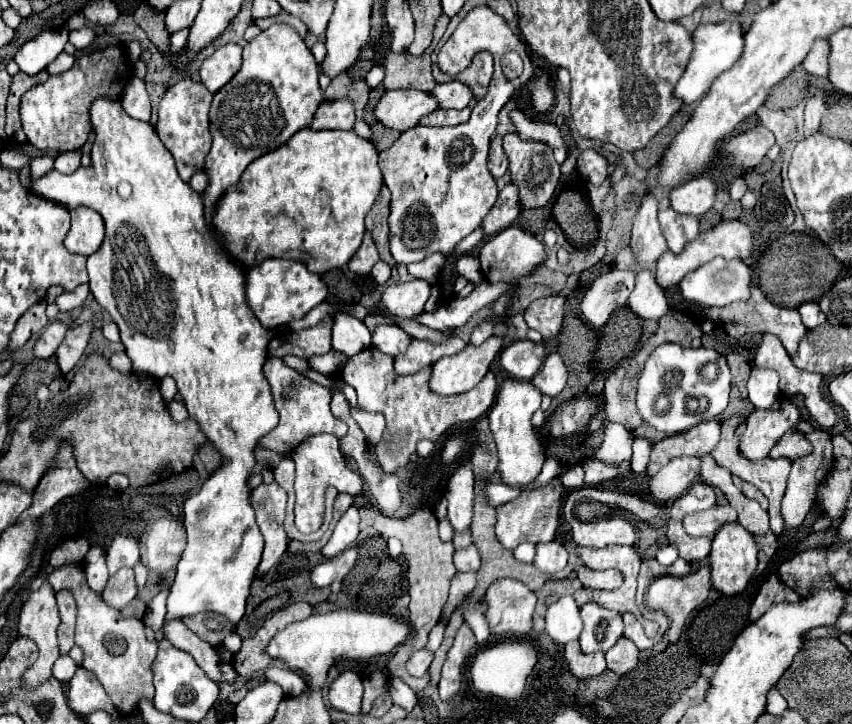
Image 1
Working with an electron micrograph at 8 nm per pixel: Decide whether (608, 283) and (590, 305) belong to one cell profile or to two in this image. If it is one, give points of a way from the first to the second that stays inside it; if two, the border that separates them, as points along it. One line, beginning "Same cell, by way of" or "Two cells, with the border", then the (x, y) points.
Same cell, by way of (598, 293)

